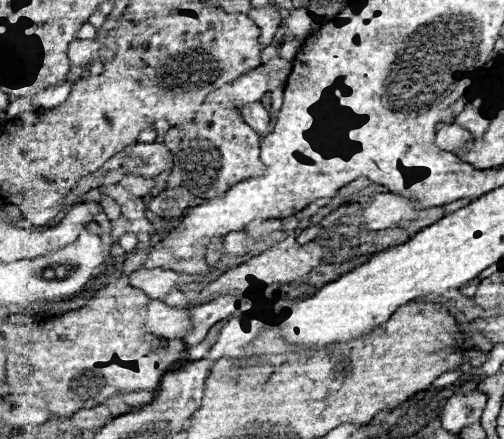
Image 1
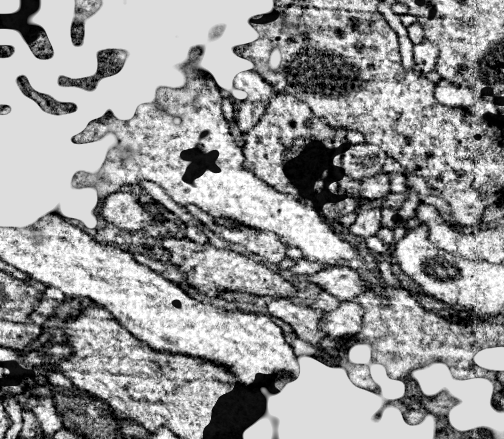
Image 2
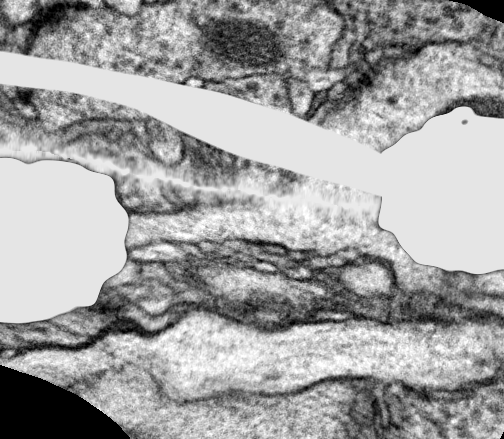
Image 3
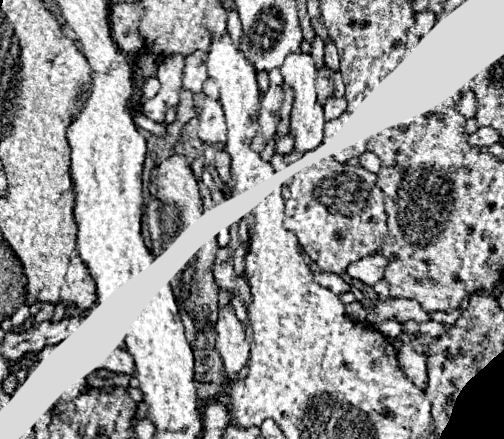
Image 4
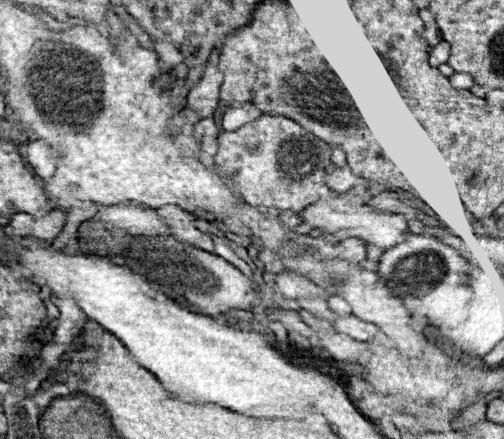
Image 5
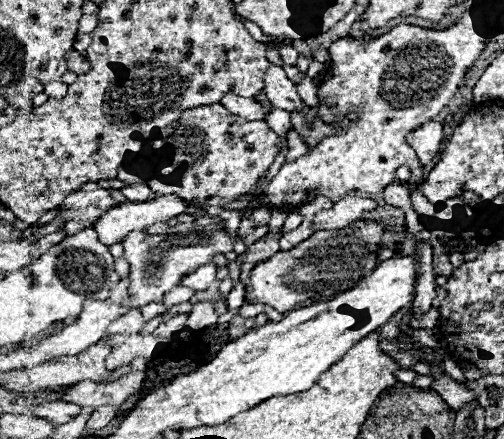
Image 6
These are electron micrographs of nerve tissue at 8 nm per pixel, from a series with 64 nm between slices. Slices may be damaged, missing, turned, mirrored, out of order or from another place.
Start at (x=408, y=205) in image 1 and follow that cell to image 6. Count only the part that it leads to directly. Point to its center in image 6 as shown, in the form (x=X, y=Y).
(x=341, y=215)

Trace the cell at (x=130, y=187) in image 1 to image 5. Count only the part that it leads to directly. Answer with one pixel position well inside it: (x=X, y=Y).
(x=390, y=203)

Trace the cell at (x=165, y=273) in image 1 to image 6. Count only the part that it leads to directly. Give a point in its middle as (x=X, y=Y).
(x=199, y=280)

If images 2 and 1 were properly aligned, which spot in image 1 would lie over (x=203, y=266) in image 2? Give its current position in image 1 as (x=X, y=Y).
(x=300, y=266)

